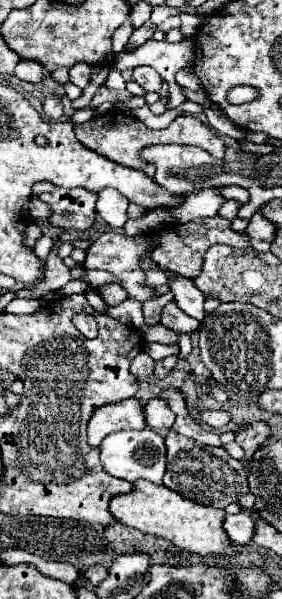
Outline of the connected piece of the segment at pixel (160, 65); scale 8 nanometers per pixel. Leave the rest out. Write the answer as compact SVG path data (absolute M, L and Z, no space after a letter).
M150 39L148 43L144 43L136 51L126 53L122 59L114 59L112 65L118 71L134 69L140 65L154 67L170 87L166 109L174 109L186 101L182 87L176 83L174 75L178 73L178 69L194 65L194 41L182 41L182 43L162 41L162 43L158 43L158 41Z

